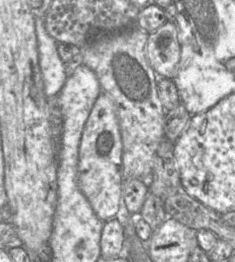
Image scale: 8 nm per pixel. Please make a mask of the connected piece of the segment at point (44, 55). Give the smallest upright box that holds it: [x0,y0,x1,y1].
[34,17,68,97]

